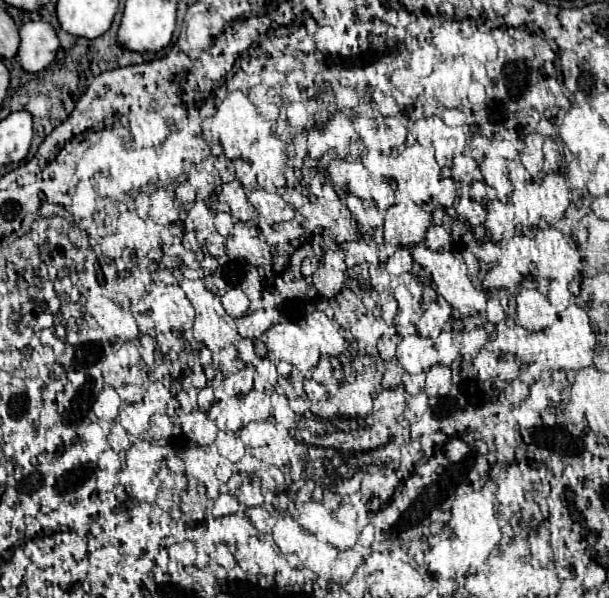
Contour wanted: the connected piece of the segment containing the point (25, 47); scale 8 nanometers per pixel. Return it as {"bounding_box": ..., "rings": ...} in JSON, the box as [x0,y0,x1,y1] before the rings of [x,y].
{"bounding_box":[16,21,60,73],"rings":[[[26,21],[20,27],[20,37],[22,37],[22,41],[20,41],[16,57],[24,71],[38,73],[56,59],[60,41],[50,23]]]}

